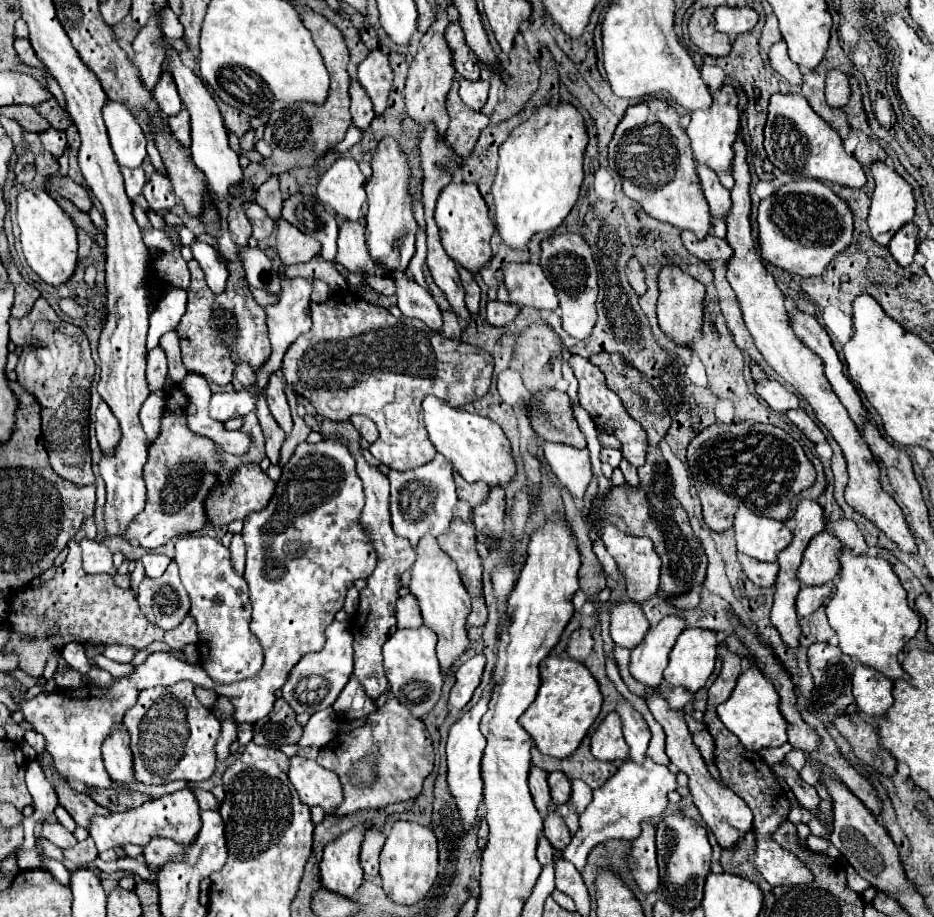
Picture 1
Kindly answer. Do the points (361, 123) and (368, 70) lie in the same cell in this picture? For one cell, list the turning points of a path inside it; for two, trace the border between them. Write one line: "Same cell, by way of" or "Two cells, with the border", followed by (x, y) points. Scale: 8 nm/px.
Two cells, with the border (356, 79), (360, 83), (361, 89), (364, 89), (365, 93), (368, 95), (369, 101), (372, 103), (374, 109), (375, 116)

